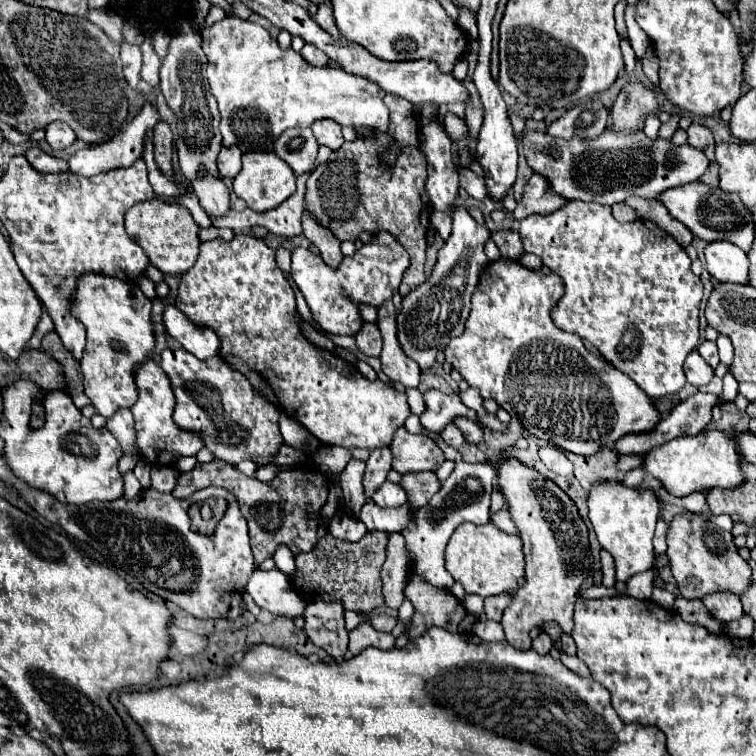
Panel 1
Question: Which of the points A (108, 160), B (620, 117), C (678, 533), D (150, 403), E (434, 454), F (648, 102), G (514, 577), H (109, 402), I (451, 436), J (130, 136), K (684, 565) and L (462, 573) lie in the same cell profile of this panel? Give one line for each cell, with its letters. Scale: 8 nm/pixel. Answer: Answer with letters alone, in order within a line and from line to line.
A J
B F
C K
D
E
G L
H
I

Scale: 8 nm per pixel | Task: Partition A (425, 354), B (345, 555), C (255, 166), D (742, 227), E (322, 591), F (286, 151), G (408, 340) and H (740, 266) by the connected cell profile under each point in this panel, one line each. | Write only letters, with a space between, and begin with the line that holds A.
A G
B E
C
D
F
H

